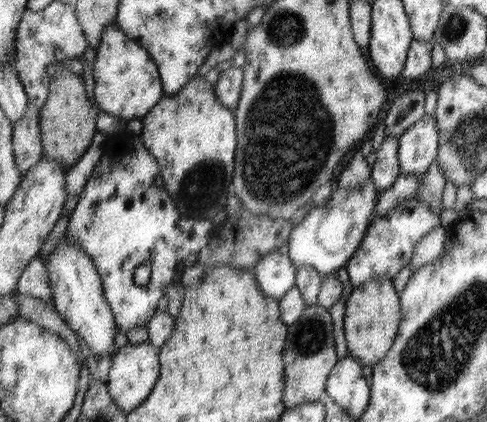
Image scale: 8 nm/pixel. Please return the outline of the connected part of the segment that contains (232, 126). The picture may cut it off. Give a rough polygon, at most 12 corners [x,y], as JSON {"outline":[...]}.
{"outline":[[204,78],[142,119],[185,217],[232,191],[236,114]]}

